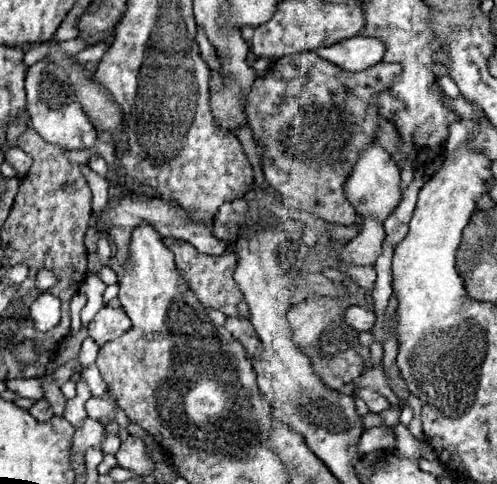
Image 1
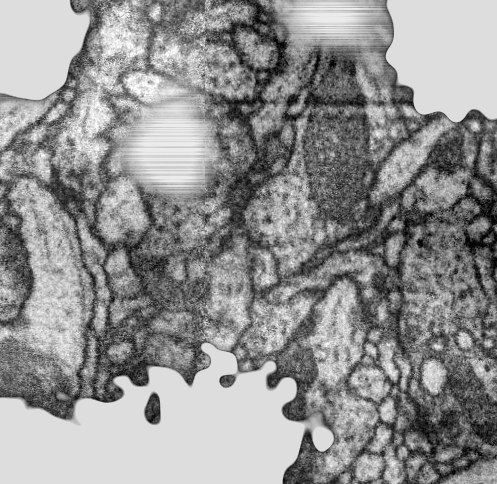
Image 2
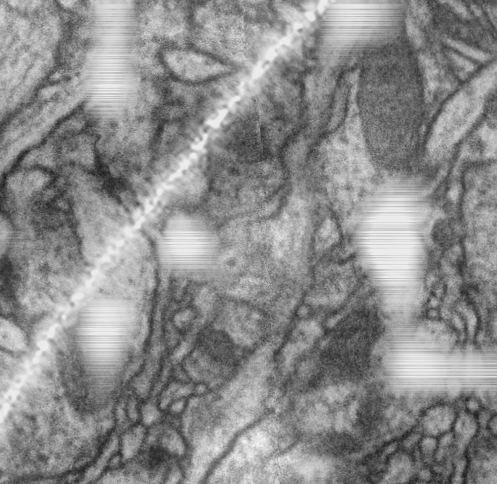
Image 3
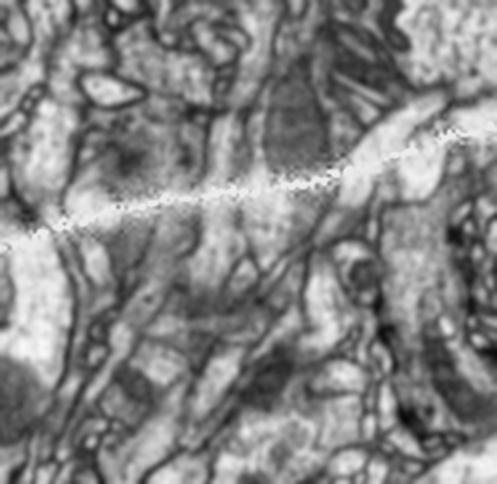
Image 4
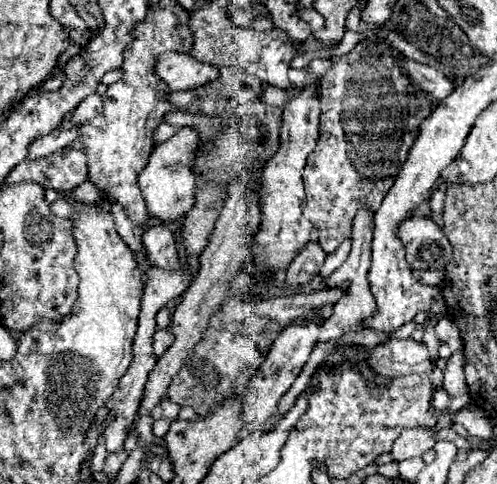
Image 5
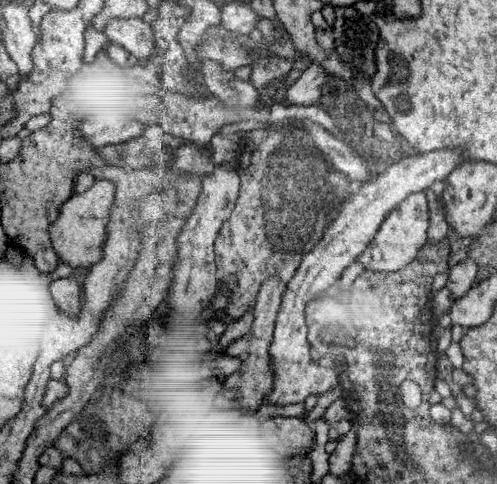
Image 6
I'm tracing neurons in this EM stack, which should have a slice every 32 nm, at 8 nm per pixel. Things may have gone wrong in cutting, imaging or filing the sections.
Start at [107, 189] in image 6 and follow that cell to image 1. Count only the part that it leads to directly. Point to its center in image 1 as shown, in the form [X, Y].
[374, 189]

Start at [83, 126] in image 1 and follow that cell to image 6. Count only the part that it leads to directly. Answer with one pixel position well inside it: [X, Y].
[406, 231]

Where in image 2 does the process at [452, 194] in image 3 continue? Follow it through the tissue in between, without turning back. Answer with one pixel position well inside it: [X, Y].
[394, 244]

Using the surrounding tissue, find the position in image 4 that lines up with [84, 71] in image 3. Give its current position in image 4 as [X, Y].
[1, 96]

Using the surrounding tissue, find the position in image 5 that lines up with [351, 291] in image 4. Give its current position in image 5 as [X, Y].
[416, 271]

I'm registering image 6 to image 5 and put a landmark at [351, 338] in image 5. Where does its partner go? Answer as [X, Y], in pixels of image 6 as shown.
[242, 411]

